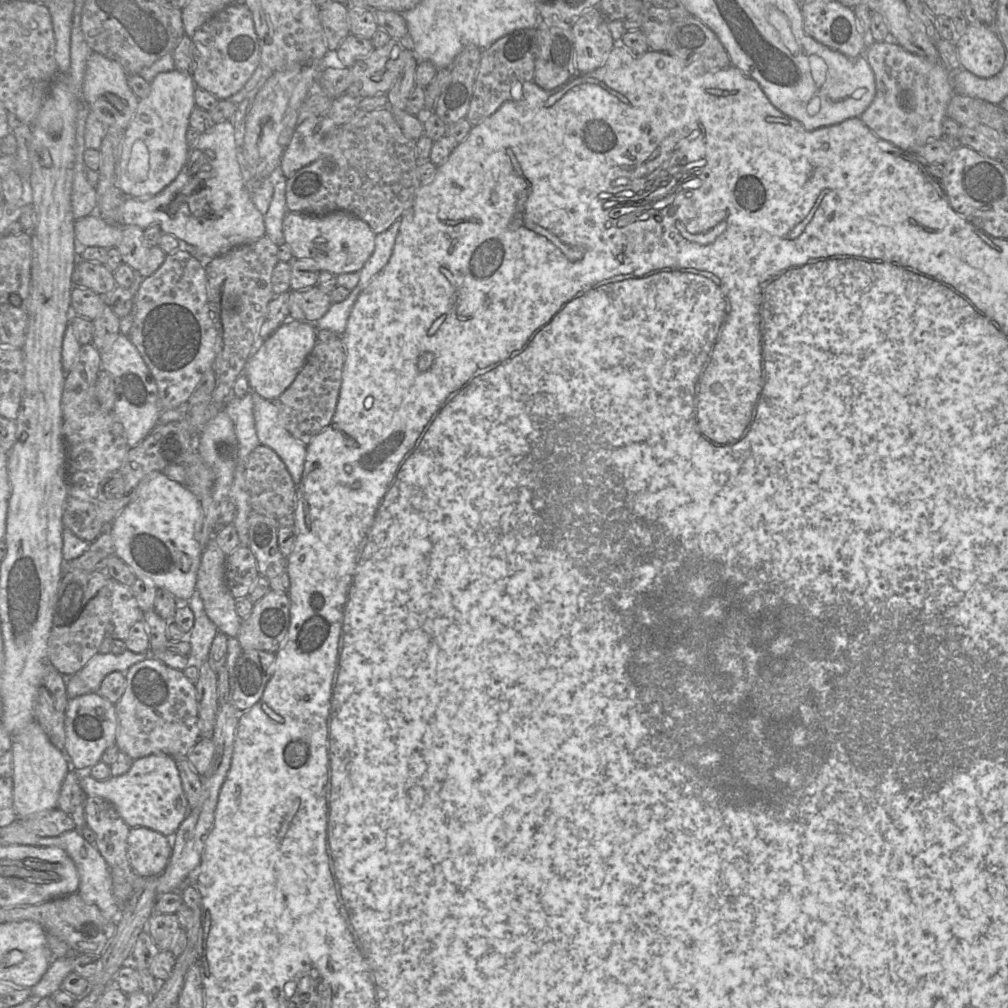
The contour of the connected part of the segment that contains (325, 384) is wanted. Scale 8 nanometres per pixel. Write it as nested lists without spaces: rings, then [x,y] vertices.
[[[341,337],[316,341],[305,364],[291,385],[273,402],[283,427],[304,444],[325,429],[336,412],[345,366],[345,346]]]

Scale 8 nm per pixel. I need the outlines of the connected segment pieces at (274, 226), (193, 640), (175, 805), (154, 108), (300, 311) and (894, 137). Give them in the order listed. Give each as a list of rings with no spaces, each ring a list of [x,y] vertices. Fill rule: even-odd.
[[[277,166],[270,174],[274,192],[268,211],[264,215],[265,235],[277,246],[285,243],[282,222],[288,212],[286,207],[286,181],[280,166]]]
[[[197,589],[188,601],[188,605],[195,618],[194,626],[187,635],[187,641],[191,645],[191,652],[188,657],[191,663],[195,664],[199,669],[208,660],[212,642],[219,630],[207,616]]]
[[[150,754],[133,761],[127,773],[96,780],[88,773],[79,778],[79,785],[87,797],[102,797],[111,802],[130,827],[146,827],[172,838],[191,811],[176,760],[165,754]]]
[[[174,69],[156,75],[150,83],[149,95],[139,99],[137,110],[125,129],[119,158],[118,183],[126,196],[133,198],[154,196],[168,186],[182,169],[188,155],[186,132],[189,127],[189,117],[196,106],[195,87],[191,73]]]
[[[317,286],[288,292],[290,319],[314,324],[331,306],[329,294],[324,293]]]
[[[893,40],[868,42],[864,56],[875,77],[876,93],[872,103],[859,117],[879,138],[888,141],[904,152],[913,150],[942,138],[942,122],[947,117],[947,107],[955,94],[952,80],[942,62],[931,62],[908,52]]]

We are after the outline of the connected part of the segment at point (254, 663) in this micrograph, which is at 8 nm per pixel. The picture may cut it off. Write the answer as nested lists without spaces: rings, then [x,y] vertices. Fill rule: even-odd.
[[[242,650],[229,677],[231,703],[239,711],[247,711],[260,701],[273,674],[275,657],[261,650]]]

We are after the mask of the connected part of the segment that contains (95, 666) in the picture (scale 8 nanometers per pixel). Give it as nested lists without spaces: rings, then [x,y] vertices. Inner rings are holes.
[[[125,650],[122,654],[118,655],[114,655],[111,652],[108,654],[98,652],[77,675],[88,687],[89,692],[98,692],[102,680],[108,674],[114,671],[126,673],[132,665],[148,657],[152,657],[148,651],[147,653],[134,653]]]

